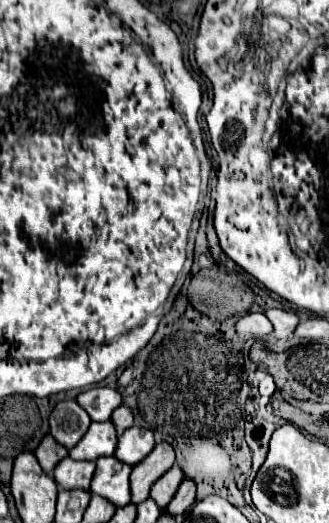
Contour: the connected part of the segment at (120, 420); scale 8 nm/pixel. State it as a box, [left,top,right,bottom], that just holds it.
[111,405,133,435]

